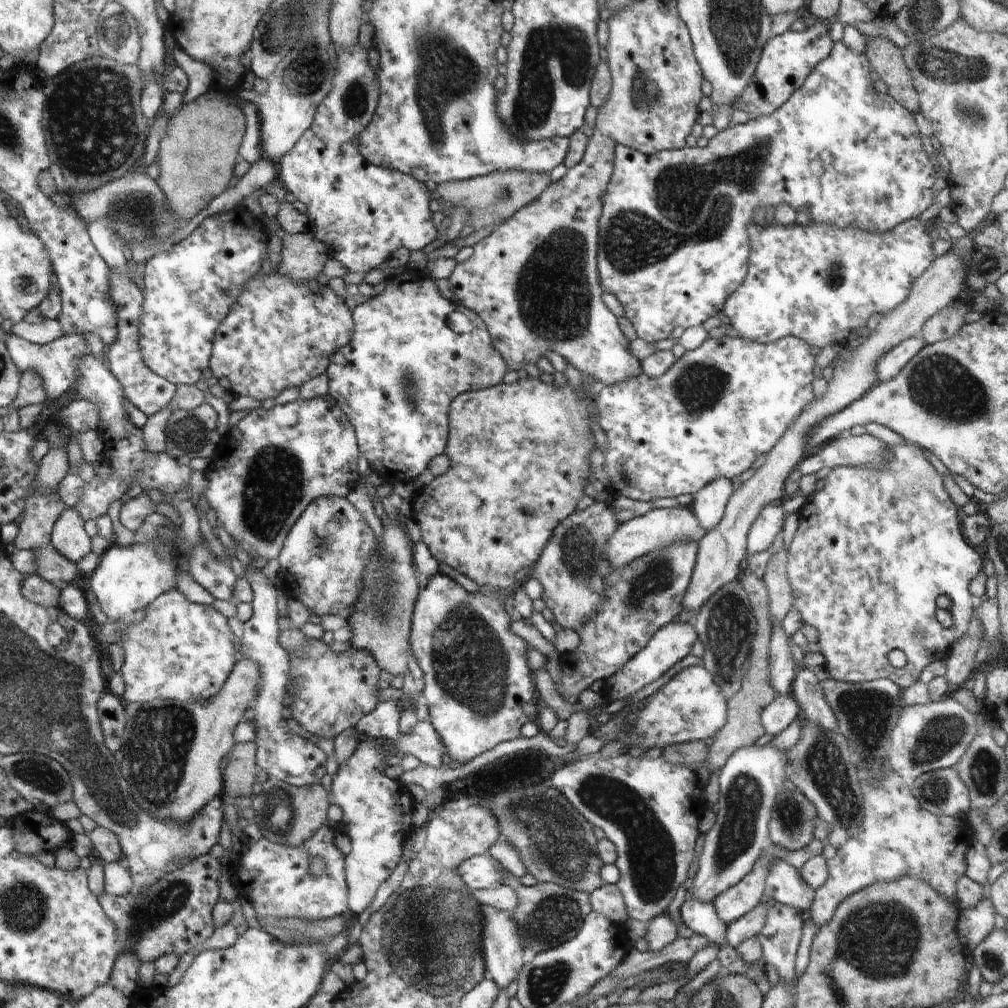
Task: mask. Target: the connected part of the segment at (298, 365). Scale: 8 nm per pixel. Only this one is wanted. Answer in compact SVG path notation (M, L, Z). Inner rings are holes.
M276 269L270 274L254 277L217 330L210 362L212 382L223 383L235 396L250 396L262 403L266 398L275 398L286 388L300 389L306 382L327 373L333 357L350 344L354 322L344 299L329 287L321 288L323 292L315 294L306 283L294 282Z

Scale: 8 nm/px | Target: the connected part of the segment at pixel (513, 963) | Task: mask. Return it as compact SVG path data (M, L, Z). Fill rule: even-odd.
M482 905L484 918L484 930L482 932L482 953L485 970L492 976L492 981L501 988L508 987L517 979L520 970L524 967L523 948L516 930L516 922L510 915L502 910L496 910L492 906Z

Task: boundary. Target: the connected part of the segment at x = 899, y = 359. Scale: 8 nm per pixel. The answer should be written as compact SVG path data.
M914 336L900 342L896 347L886 352L876 366L876 374L878 374L879 382L888 382L890 378L894 378L904 366L913 358L924 346L926 342L922 340L922 336Z

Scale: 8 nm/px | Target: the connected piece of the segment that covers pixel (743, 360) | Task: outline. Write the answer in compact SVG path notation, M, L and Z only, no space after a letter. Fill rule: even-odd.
M724 336L724 338L707 337L702 346L696 350L688 350L683 356L674 360L674 364L660 374L660 378L650 378L646 374L638 374L622 384L601 384L598 396L594 396L595 409L598 410L598 420L596 424L600 426L600 448L603 454L604 462L602 468L606 475L613 481L613 487L609 491L620 491L620 494L632 498L632 500L652 502L656 498L672 498L685 494L696 494L698 490L702 490L708 482L714 482L714 478L726 476L733 479L745 472L754 464L754 461L764 454L770 452L770 448L778 442L778 438L782 438L782 434L786 432L786 428L796 422L796 418L804 412L808 402L812 402L815 398L812 391L812 380L814 380L815 357L810 352L810 346L803 342L800 338L794 336L786 336L780 338L777 342L756 342L756 340L746 340L742 336L732 338Z

